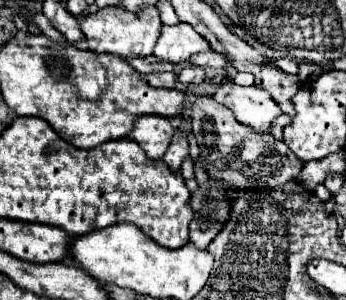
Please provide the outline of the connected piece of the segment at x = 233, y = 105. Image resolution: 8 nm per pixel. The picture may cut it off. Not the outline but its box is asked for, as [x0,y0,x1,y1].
[213,81,281,133]

